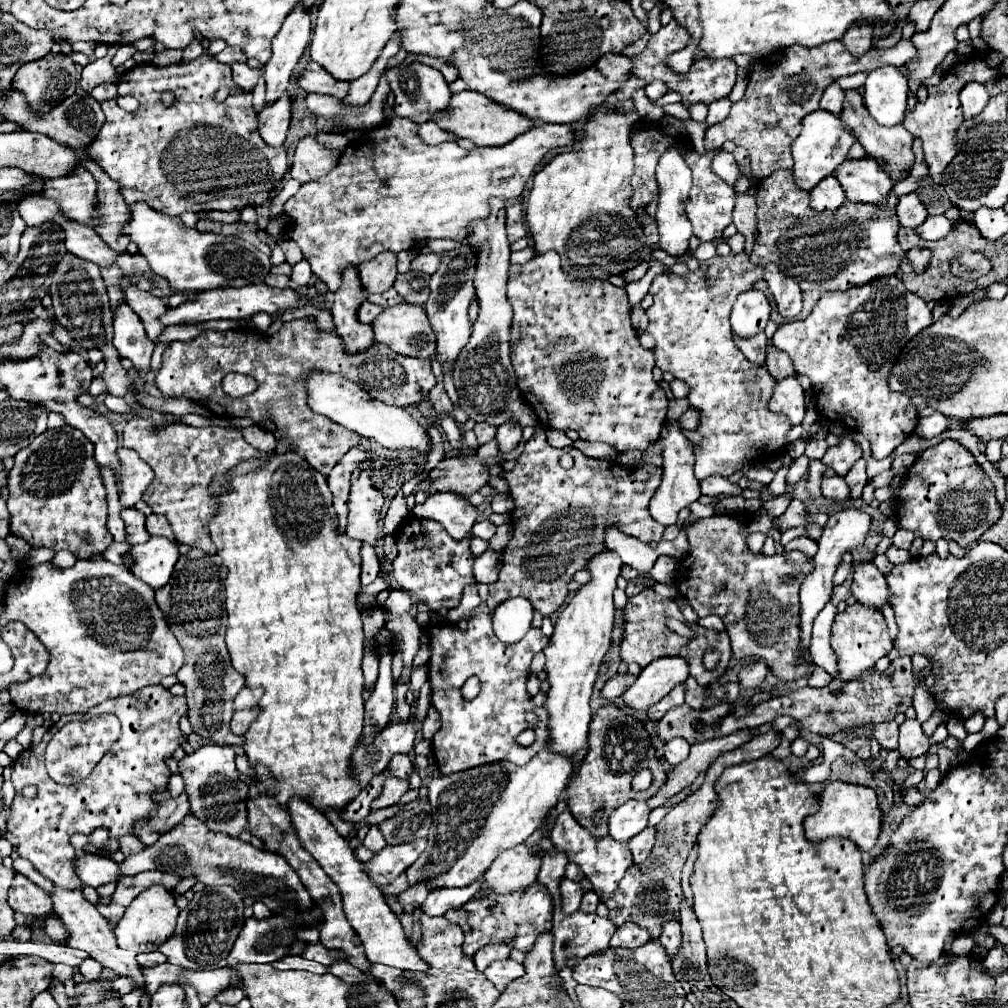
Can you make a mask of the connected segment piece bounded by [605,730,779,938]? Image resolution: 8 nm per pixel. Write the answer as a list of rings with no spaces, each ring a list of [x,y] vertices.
[[[767,730],[765,734],[757,734],[749,740],[749,744],[743,744],[727,754],[721,754],[711,768],[705,774],[705,782],[703,786],[693,792],[691,796],[687,796],[681,804],[677,804],[659,824],[657,824],[657,840],[653,846],[651,856],[643,862],[643,864],[633,864],[627,874],[623,876],[617,892],[605,902],[609,908],[609,918],[615,922],[615,926],[621,926],[625,922],[635,922],[639,926],[645,926],[647,930],[651,930],[653,938],[659,936],[661,924],[663,924],[663,914],[671,912],[671,914],[679,914],[679,902],[681,902],[681,868],[687,860],[689,850],[693,848],[699,830],[705,826],[705,822],[709,820],[709,816],[715,812],[715,808],[719,806],[719,796],[715,792],[715,782],[719,780],[719,774],[723,774],[725,768],[735,766],[735,764],[743,764],[743,762],[751,762],[757,760],[761,756],[771,754],[773,748],[777,748],[779,744],[779,736],[773,730]]]

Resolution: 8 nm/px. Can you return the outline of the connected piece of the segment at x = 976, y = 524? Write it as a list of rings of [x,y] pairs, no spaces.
[[[943,440],[917,456],[907,472],[901,496],[897,498],[897,520],[923,540],[955,540],[959,546],[973,544],[1001,516],[993,482],[975,468],[975,458],[955,440]]]

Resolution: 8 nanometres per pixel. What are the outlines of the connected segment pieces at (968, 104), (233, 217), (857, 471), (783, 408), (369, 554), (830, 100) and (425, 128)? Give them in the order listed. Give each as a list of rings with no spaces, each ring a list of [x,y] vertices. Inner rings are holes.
[[[971,82],[971,84],[963,86],[963,90],[959,92],[959,100],[961,100],[961,106],[963,106],[965,118],[973,118],[987,106],[989,92],[983,84]]]
[[[201,212],[201,220],[213,220],[213,222],[237,222],[239,212]]]
[[[859,458],[859,460],[857,460],[853,466],[851,466],[851,470],[847,472],[845,480],[847,480],[849,488],[851,488],[851,498],[859,498],[859,496],[861,496],[861,490],[863,490],[863,486],[867,484],[865,460],[863,460],[863,458]]]
[[[787,378],[777,382],[775,392],[769,400],[769,410],[777,414],[785,414],[791,426],[801,424],[805,416],[805,396],[797,378]]]
[[[363,544],[363,548],[361,548],[361,558],[363,558],[363,562],[361,562],[360,580],[374,581],[379,575],[379,570],[381,570],[379,558],[377,558],[377,554],[375,554],[375,548],[373,548],[371,544]]]
[[[831,84],[825,88],[823,96],[821,96],[821,102],[819,102],[819,108],[823,110],[829,110],[833,114],[839,114],[841,112],[841,106],[843,104],[843,90],[837,86],[837,84]]]
[[[431,120],[427,124],[421,124],[419,126],[419,138],[425,142],[425,144],[439,144],[439,142],[451,142],[455,140],[457,136],[455,134],[447,134],[445,130],[441,130],[437,124],[433,124]]]

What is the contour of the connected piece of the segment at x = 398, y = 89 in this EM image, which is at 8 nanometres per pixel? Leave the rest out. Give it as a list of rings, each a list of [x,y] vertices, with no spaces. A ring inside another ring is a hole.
[[[407,58],[405,62],[401,62],[399,66],[395,68],[387,68],[385,70],[385,78],[389,80],[389,86],[395,94],[395,112],[399,116],[405,116],[405,118],[411,118],[413,122],[421,124],[421,122],[427,122],[431,118],[433,112],[437,110],[445,110],[447,104],[449,104],[449,98],[451,98],[451,92],[447,88],[447,80],[443,78],[443,74],[437,70],[437,68],[431,68],[427,64],[421,64],[417,60],[411,60]]]

